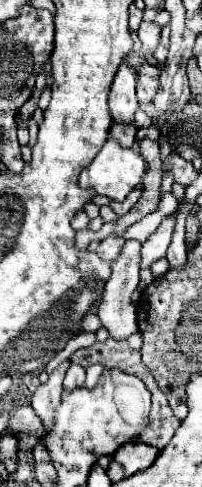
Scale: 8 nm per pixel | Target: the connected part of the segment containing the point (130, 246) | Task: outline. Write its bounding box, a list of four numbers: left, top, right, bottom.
[97,240,141,340]

